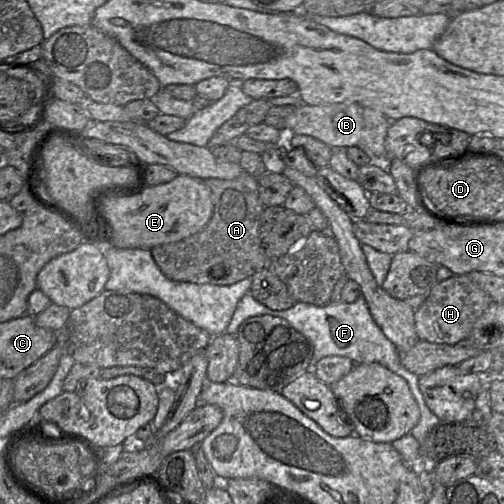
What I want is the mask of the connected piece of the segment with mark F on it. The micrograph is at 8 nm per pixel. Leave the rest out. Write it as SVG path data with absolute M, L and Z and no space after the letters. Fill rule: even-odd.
M247 293L239 301L225 333L236 335L238 328L245 320L262 315L284 318L296 330L308 338L314 348L313 363L325 356L343 356L351 359L355 364L379 363L404 378L420 409L420 419L409 432L416 440L422 441L434 427L441 423L440 419L428 408L425 402L423 394L419 389L419 376L403 366L397 348L385 336L371 316L363 294L360 294L352 303L335 303L330 301L324 306L315 306L305 302L296 302L291 308L279 311L268 308L258 302L250 293Z

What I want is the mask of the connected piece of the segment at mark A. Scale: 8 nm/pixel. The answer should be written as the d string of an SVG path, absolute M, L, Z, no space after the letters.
M245 171L232 180L211 178L205 180L205 183L212 193L213 201L213 214L207 226L183 240L156 246L151 249L151 254L161 271L171 280L218 286L232 285L252 277L269 264L270 260L261 246L259 236L259 219L265 206L259 197L257 178Z

